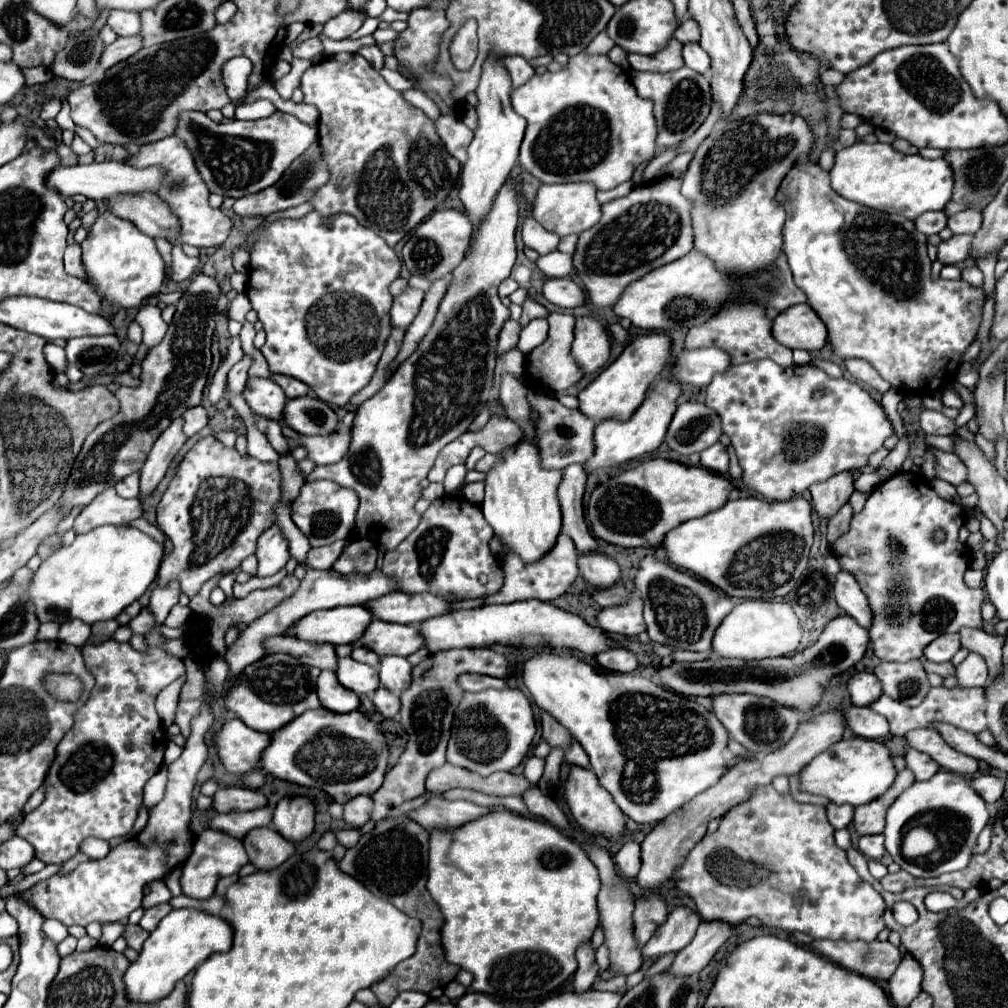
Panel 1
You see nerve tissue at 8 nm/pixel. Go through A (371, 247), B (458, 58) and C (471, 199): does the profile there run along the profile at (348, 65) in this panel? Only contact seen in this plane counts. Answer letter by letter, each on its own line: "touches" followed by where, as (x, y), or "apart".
A: touches (357, 221)
B: apart
C: touches (459, 173)

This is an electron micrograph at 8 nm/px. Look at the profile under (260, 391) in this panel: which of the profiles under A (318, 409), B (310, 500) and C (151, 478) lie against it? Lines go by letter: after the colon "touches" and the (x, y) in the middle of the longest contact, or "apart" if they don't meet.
A: touches (282, 411)
B: apart
C: apart

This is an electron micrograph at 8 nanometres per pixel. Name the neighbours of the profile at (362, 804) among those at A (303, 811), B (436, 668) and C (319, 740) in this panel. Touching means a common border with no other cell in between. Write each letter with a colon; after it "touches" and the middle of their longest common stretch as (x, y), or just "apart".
A: apart
B: touches (372, 808)
C: touches (357, 795)

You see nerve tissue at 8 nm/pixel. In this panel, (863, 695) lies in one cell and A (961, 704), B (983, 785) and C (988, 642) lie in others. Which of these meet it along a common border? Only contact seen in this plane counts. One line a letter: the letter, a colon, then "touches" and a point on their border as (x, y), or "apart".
A: touches (876, 699)
B: apart
C: apart

